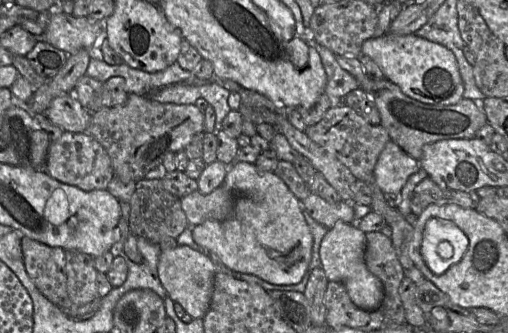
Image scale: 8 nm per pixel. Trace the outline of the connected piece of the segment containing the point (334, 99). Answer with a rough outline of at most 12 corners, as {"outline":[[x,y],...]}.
{"outline":[[306,37],[320,55],[327,76],[324,93],[330,107],[343,103],[347,93],[360,87],[341,68],[334,53]]}

